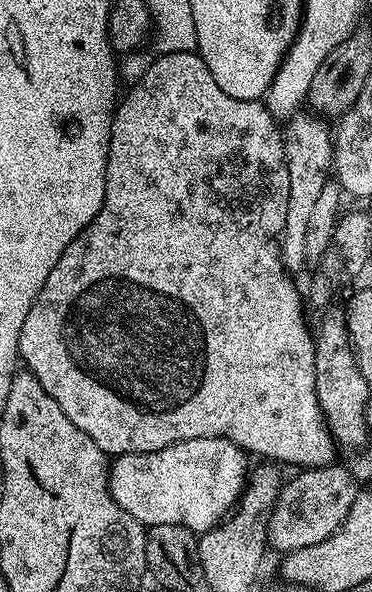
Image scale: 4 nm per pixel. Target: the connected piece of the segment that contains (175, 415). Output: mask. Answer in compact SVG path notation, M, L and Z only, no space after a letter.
M186 50L185 52L173 52L172 54L159 54L156 62L152 61L148 65L147 71L142 78L134 83L135 86L115 107L115 119L111 125L111 143L107 153L107 179L105 180L105 200L97 212L95 219L79 231L79 235L65 248L61 260L49 272L49 280L41 288L41 292L33 300L33 308L29 308L29 316L25 316L25 324L21 328L19 337L19 358L22 365L30 370L31 374L39 381L41 388L61 404L61 412L77 424L97 448L101 448L108 456L118 456L121 454L152 454L161 448L169 448L178 442L185 440L197 440L198 438L224 438L233 444L240 446L247 451L248 455L260 454L260 459L270 460L272 463L284 462L287 466L299 466L303 470L315 470L319 466L330 466L336 461L337 447L335 438L329 432L329 428L323 419L321 404L317 404L317 392L315 391L315 338L307 331L307 318L303 315L303 302L299 299L299 292L291 283L292 275L283 266L281 261L281 248L279 238L283 235L285 228L285 208L289 204L289 172L287 171L287 153L283 150L285 141L281 133L280 123L267 111L266 105L262 101L250 102L249 100L233 100L217 88L217 80L213 80L213 72L205 64L205 60L198 54Z

